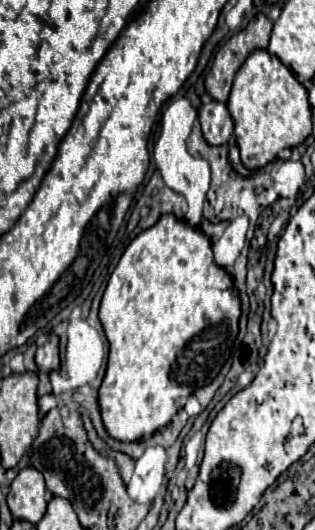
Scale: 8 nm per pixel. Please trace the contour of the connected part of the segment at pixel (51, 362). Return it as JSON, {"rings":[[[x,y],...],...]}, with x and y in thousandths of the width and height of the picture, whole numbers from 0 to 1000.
{"rings":[[[152,630],[146,649],[133,649],[114,660],[108,683],[114,683],[121,698],[133,698],[146,706],[190,694],[190,668],[184,668],[184,638],[178,638],[178,630]]]}

